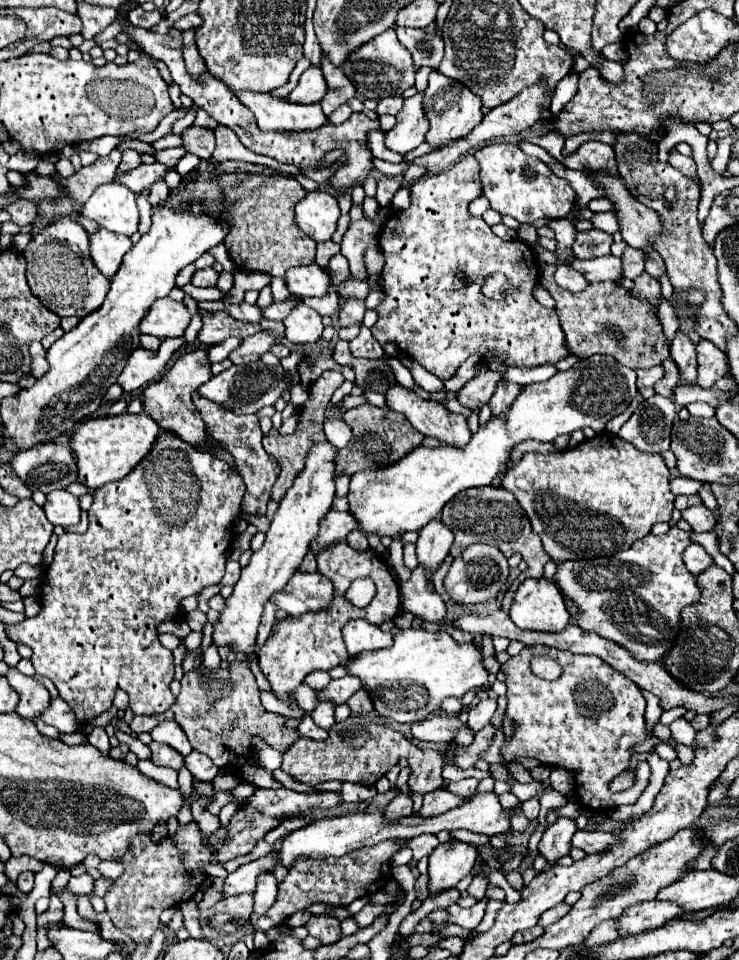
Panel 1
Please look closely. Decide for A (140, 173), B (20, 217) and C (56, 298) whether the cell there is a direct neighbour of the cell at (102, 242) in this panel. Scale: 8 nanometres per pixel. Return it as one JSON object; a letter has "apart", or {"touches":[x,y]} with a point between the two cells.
{"A":"apart","B":"apart","C":{"touches":[94,262]}}

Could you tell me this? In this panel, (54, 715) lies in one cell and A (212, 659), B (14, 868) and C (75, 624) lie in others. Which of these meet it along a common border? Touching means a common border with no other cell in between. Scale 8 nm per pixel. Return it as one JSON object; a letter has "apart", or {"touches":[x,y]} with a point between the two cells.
{"A":"apart","B":"apart","C":{"touches":[71,710]}}

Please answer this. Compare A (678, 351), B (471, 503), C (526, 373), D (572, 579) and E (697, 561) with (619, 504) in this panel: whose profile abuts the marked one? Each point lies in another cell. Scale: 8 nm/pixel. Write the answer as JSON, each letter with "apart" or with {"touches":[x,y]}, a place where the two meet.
{"A":"apart","B":{"touches":[528,519]},"C":"apart","D":{"touches":[604,556]},"E":"apart"}

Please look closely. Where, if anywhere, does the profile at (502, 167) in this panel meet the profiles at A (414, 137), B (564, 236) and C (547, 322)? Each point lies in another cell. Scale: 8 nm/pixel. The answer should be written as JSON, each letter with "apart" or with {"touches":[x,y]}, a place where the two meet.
{"A":"apart","B":{"touches":[557,219]},"C":{"touches":[479,173]}}

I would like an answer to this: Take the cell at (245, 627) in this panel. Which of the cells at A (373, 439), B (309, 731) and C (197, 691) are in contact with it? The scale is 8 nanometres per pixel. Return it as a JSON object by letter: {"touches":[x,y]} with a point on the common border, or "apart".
{"A":{"touches":[334,463]},"B":"apart","C":{"touches":[248,665]}}

